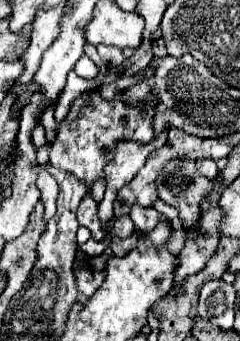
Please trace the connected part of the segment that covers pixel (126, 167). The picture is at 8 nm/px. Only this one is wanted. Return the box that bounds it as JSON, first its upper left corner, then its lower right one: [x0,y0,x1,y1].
[100,130,166,228]

